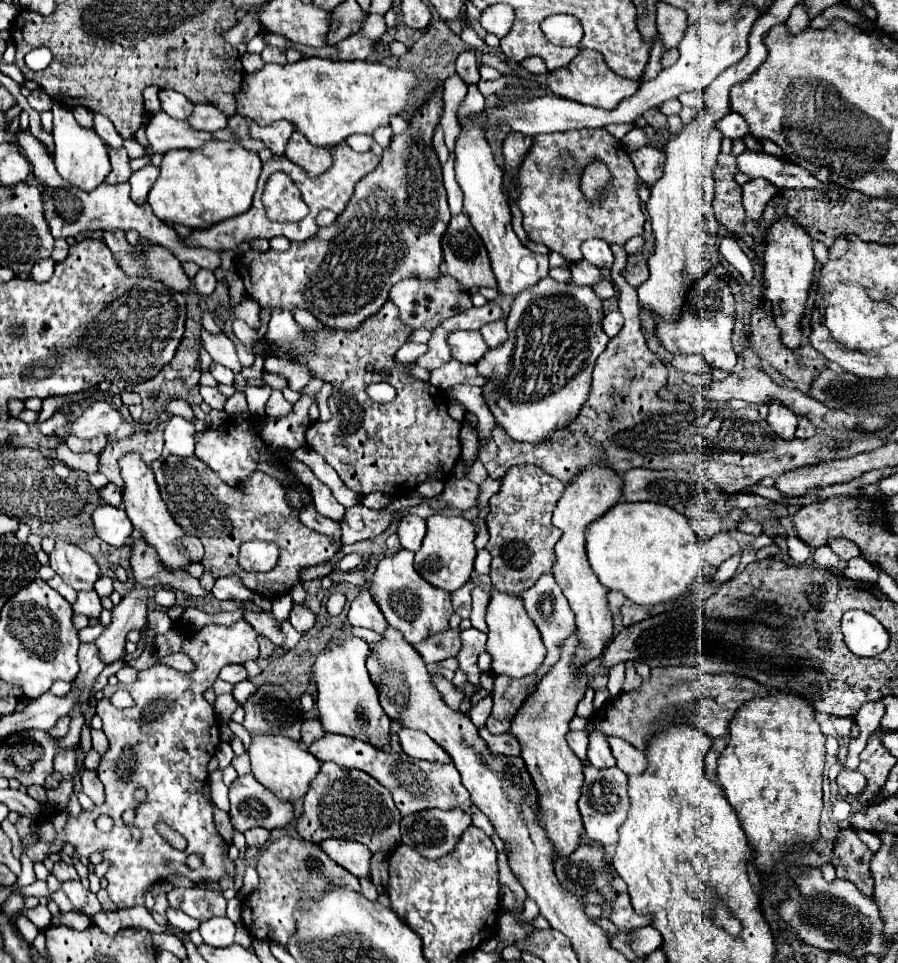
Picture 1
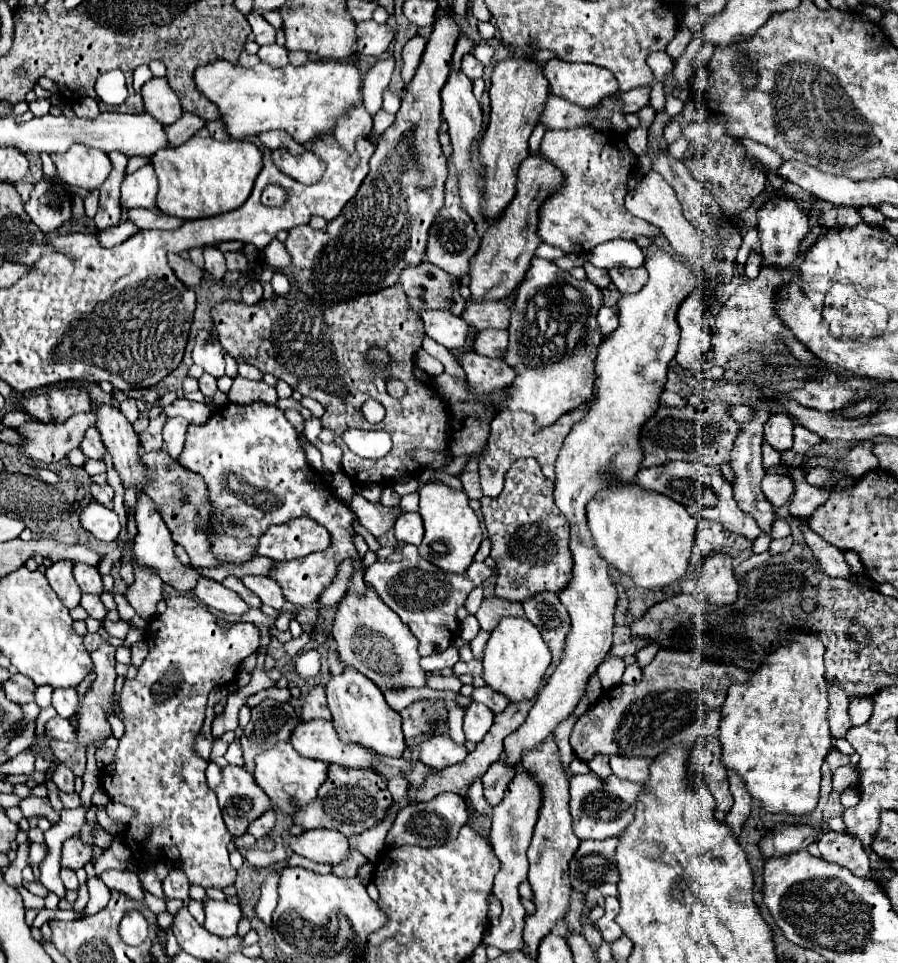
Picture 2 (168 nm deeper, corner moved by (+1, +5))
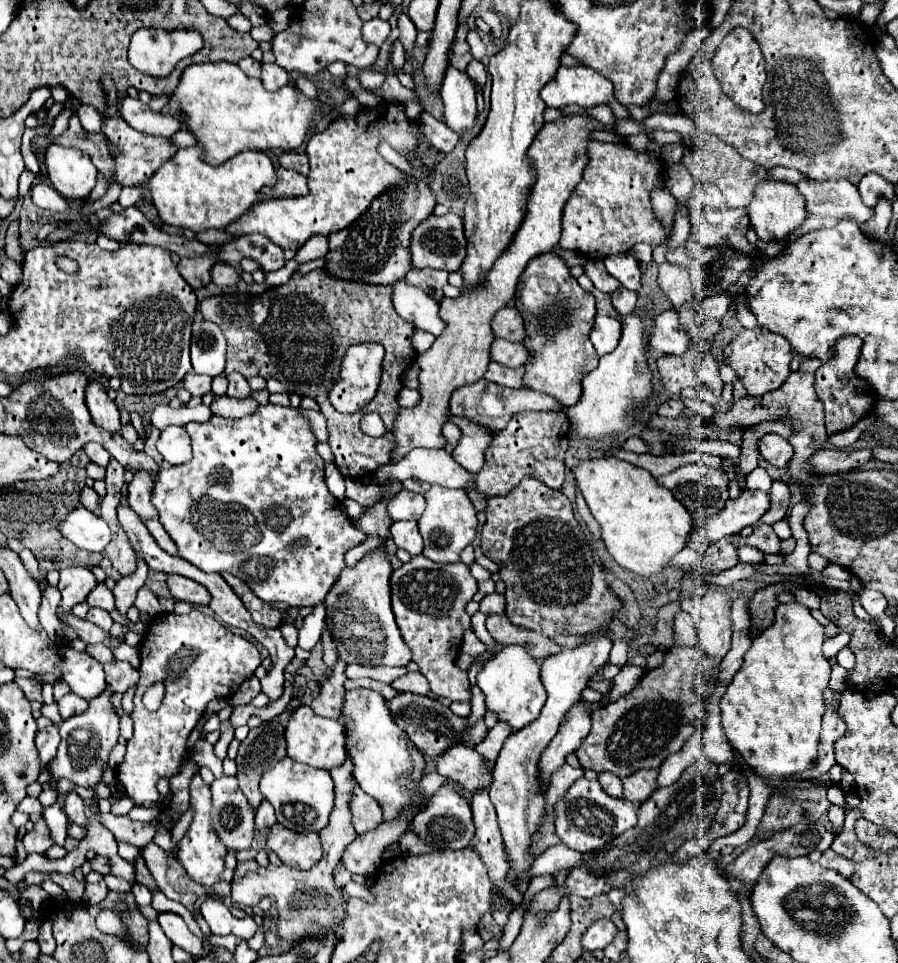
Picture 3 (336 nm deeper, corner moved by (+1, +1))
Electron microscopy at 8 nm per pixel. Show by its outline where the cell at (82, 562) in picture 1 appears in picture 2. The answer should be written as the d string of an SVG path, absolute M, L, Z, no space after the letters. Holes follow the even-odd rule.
M75 562L75 570L73 570L73 576L79 584L79 588L83 592L89 592L89 594L101 594L103 592L103 584L101 584L101 574L97 568L89 566L89 564L81 564L81 562Z

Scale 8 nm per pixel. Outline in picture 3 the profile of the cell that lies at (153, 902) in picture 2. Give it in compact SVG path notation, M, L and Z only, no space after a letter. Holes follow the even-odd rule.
M133 884L133 894L135 894L135 900L139 906L147 906L153 900L153 894L149 890L145 890L145 886L141 886L141 884Z

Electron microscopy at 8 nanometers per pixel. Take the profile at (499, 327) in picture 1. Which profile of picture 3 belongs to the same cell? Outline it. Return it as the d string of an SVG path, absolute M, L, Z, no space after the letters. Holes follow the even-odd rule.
M495 338L491 344L491 360L499 362L503 366L509 366L509 368L517 368L517 366L523 366L525 362L529 362L529 352L525 350L523 344Z

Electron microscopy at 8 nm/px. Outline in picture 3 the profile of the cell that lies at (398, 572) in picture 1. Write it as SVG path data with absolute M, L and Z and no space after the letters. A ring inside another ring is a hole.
M415 556L407 564L403 564L399 570L393 572L391 576L391 602L393 602L393 614L395 622L399 626L403 642L409 646L413 654L413 662L419 666L419 672L429 680L431 692L435 696L449 698L451 702L461 702L461 700L471 700L469 696L469 678L467 672L459 670L457 666L457 656L461 652L461 640L467 630L471 630L471 618L465 612L467 602L473 598L477 592L477 582L469 572L469 566L463 562L453 562L453 564L439 564L433 562L425 556Z

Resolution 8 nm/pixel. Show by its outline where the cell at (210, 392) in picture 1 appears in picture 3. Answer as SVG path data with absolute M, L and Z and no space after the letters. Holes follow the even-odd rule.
M189 372L183 380L183 388L191 392L191 396L203 396L207 392L211 392L211 378L209 376L199 376L199 374L193 374Z

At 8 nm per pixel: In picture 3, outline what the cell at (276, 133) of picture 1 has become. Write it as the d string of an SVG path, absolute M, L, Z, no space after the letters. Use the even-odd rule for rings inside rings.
M283 152L279 156L279 162L283 168L291 168L303 176L309 176L309 158L305 152Z

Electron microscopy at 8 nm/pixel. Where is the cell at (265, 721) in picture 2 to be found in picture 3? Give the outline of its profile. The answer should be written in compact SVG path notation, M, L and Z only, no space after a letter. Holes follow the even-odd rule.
M277 720L263 722L257 728L251 728L249 736L241 742L237 754L237 780L247 796L249 804L257 808L263 800L259 792L259 780L265 770L273 768L275 762L285 758L285 736L283 726Z

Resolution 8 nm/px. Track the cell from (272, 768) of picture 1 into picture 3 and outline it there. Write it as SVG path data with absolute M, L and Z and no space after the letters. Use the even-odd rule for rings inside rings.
M283 758L277 766L263 774L261 778L261 794L273 804L277 822L289 830L307 834L319 832L327 826L329 814L333 810L333 780L327 770L311 768L291 758Z

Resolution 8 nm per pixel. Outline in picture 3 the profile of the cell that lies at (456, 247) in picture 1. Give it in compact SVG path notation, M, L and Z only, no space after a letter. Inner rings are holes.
M447 212L445 216L429 216L413 230L411 238L411 264L415 268L441 268L447 272L459 270L467 254L467 240L463 236L463 222L457 214Z

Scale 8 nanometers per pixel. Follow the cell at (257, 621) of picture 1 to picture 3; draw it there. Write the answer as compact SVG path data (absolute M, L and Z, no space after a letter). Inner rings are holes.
M169 574L167 576L167 588L175 600L191 602L195 606L207 606L209 604L209 592L205 590L205 586L193 582L185 576Z

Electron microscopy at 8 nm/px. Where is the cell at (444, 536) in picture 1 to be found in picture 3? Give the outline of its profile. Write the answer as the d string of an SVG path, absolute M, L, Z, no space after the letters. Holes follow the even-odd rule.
M433 484L425 494L425 510L419 518L419 532L425 542L423 556L433 562L457 562L461 550L473 542L477 534L477 512L467 496L467 490L451 490L439 484Z

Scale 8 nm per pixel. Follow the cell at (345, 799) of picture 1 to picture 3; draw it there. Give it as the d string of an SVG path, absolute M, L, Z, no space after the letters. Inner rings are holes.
M355 786L355 792L353 792L351 812L353 812L353 826L355 826L357 834L375 830L383 822L381 806L377 804L377 800L373 796L365 794L359 786Z

